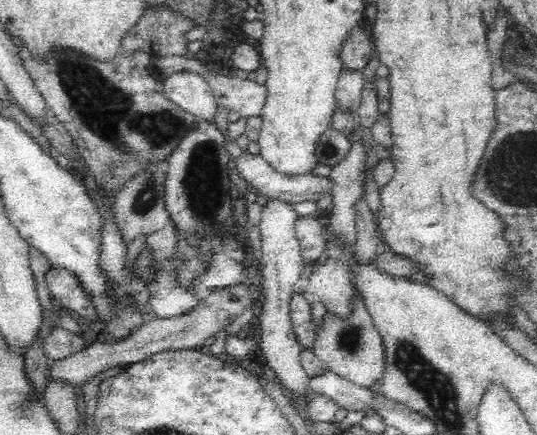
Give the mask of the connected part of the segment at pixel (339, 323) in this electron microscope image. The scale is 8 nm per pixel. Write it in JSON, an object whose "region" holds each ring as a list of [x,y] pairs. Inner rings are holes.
{"region":[[[353,285],[353,291],[355,291],[351,302],[353,309],[348,316],[342,318],[338,314],[330,314],[330,312],[324,315],[319,325],[318,335],[316,335],[313,352],[336,375],[352,381],[362,388],[371,389],[375,383],[381,383],[383,380],[386,350],[384,350],[382,336],[375,328],[374,320],[368,314],[366,304],[362,302],[362,296],[356,290],[356,285]]]}

